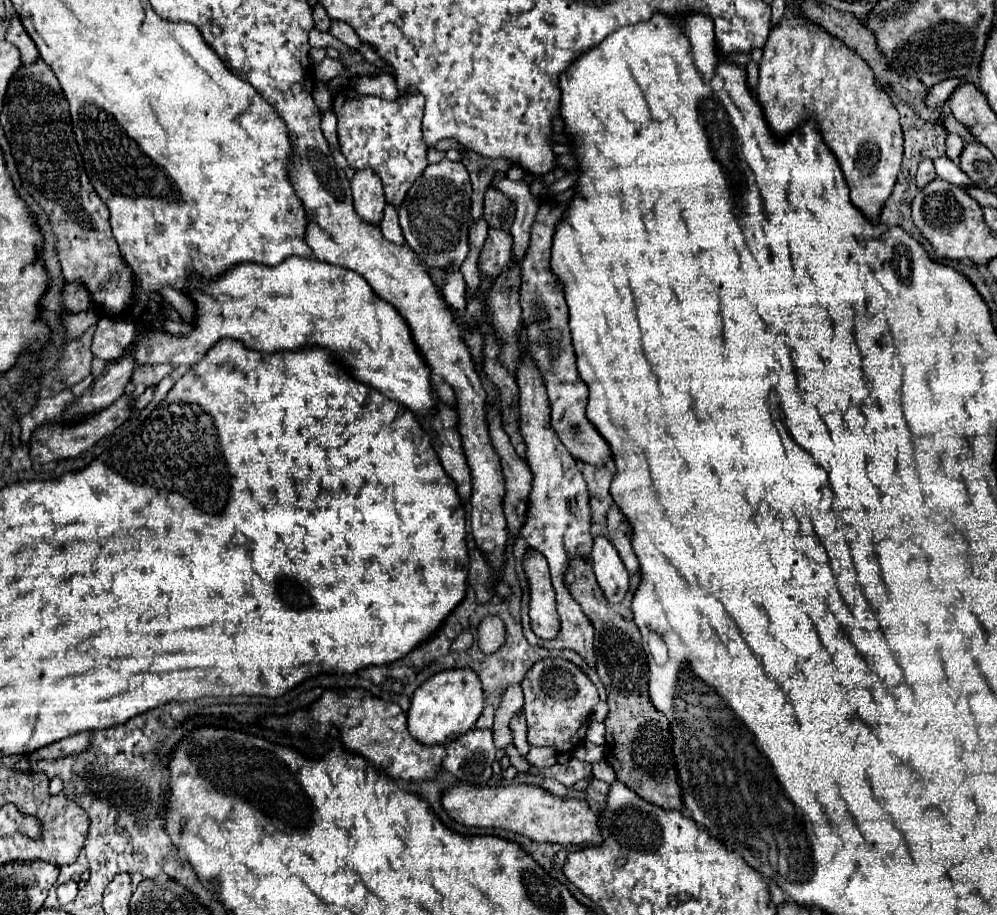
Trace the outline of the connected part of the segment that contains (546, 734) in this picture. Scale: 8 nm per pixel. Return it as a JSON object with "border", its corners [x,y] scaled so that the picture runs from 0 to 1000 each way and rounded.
{"border":[[[546,719],[530,732],[524,754],[532,815],[548,815],[560,824],[570,824],[586,811],[590,783],[600,767],[600,754],[578,726],[566,719]]]}

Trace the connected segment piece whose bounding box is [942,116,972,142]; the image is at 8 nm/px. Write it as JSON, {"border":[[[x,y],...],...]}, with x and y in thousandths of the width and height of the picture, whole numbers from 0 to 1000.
{"border":[[[947,127],[947,140],[951,142],[951,144],[957,144],[957,146],[961,146],[961,149],[965,149],[965,151],[969,151],[971,155],[975,153],[975,149],[971,149],[971,142],[963,136],[963,133],[959,133],[955,127]]]}

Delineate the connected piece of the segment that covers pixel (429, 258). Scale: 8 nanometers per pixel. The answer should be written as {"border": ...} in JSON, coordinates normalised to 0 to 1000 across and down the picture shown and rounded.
{"border":[[[449,173],[431,179],[423,192],[413,201],[409,208],[409,214],[399,227],[401,247],[407,260],[407,267],[425,284],[429,291],[447,293],[447,289],[455,286],[455,295],[447,299],[447,313],[443,315],[445,328],[459,341],[459,345],[473,358],[471,348],[467,345],[465,337],[465,321],[467,321],[467,308],[463,299],[459,297],[463,284],[469,278],[469,243],[471,243],[471,214],[473,214],[473,201],[469,186],[463,177],[451,177]]]}

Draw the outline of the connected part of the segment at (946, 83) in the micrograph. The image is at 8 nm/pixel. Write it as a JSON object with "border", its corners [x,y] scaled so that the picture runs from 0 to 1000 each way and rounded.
{"border":[[[952,85],[934,95],[929,106],[931,117],[940,117],[948,113],[959,94],[964,91],[963,85]]]}

